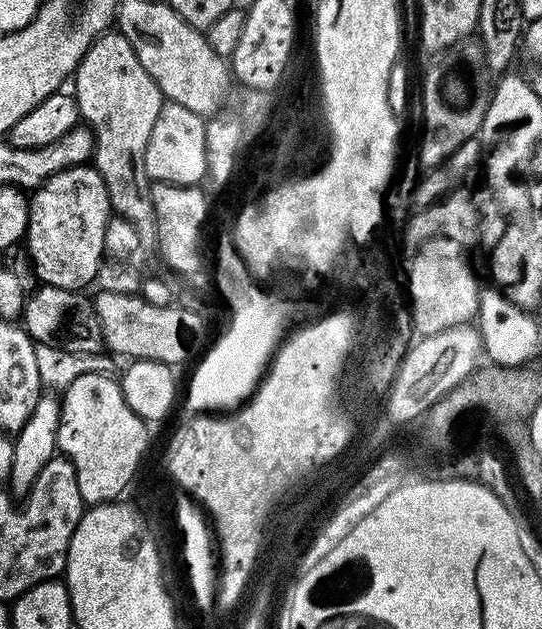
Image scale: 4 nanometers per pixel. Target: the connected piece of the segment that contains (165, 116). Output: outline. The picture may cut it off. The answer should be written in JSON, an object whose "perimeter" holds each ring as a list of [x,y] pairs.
{"perimeter":[[[170,101],[162,104],[159,119],[147,142],[147,175],[150,181],[163,185],[195,185],[209,177],[206,122],[187,107]]]}

